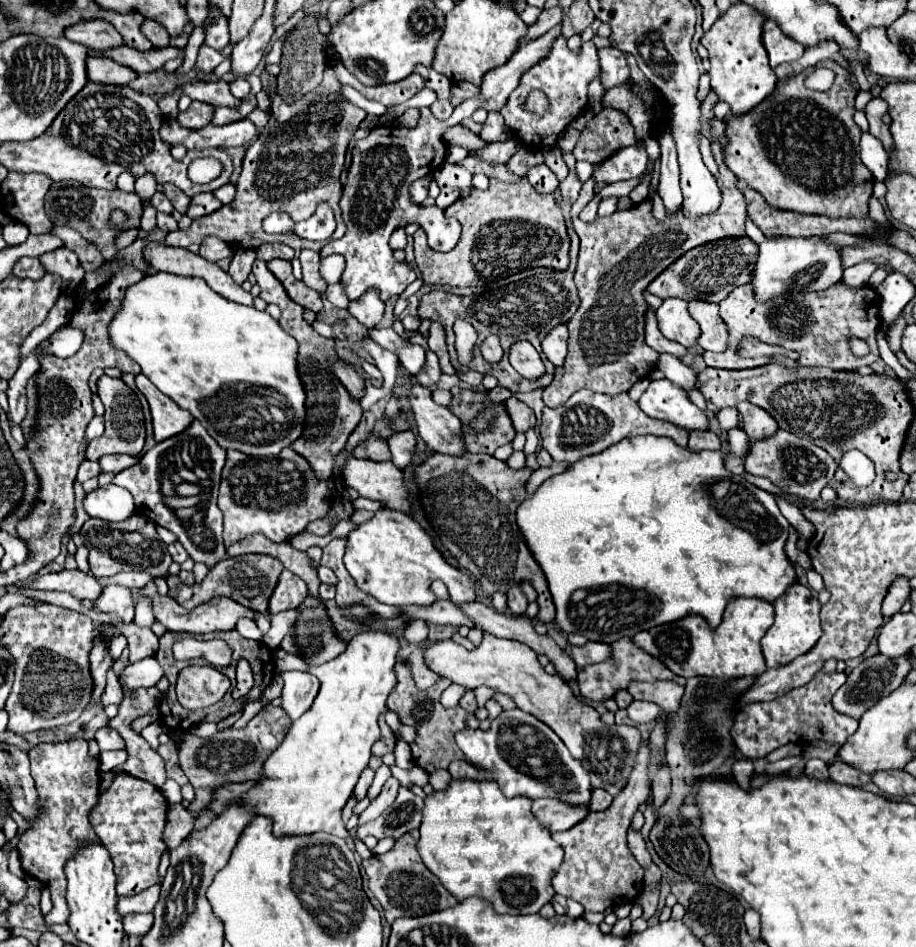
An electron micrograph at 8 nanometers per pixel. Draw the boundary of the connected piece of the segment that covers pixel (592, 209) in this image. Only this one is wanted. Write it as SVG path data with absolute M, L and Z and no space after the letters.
M595 194L591 200L589 200L589 204L581 210L581 214L579 214L579 218L581 220L587 220L587 222L591 222L595 216L597 216L597 206L599 206L599 194Z

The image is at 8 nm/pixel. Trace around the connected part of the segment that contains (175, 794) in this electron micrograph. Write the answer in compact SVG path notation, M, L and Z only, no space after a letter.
M167 779L161 790L169 804L181 803L183 800L181 787L172 779Z

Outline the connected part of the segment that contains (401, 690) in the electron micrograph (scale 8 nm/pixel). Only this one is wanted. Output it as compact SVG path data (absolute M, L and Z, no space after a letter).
M405 662L395 664L395 678L397 678L397 686L393 688L391 696L387 698L387 708L393 710L401 724L411 724L417 730L417 738L411 744L413 750L413 762L417 766L421 766L423 770L439 770L439 768L447 768L449 762L453 760L461 760L461 750L455 744L455 732L463 730L463 728L479 728L479 720L475 720L473 714L465 712L463 708L443 708L439 698L441 692L451 684L447 678L441 678L437 684L433 684L429 690L419 690L413 682L413 676L407 668Z

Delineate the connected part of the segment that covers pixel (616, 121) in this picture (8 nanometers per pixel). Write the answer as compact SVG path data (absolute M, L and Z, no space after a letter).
M605 108L603 112L595 114L587 130L581 132L573 154L577 160L587 160L593 166L599 166L617 150L631 144L637 144L637 140L629 118L615 108Z

